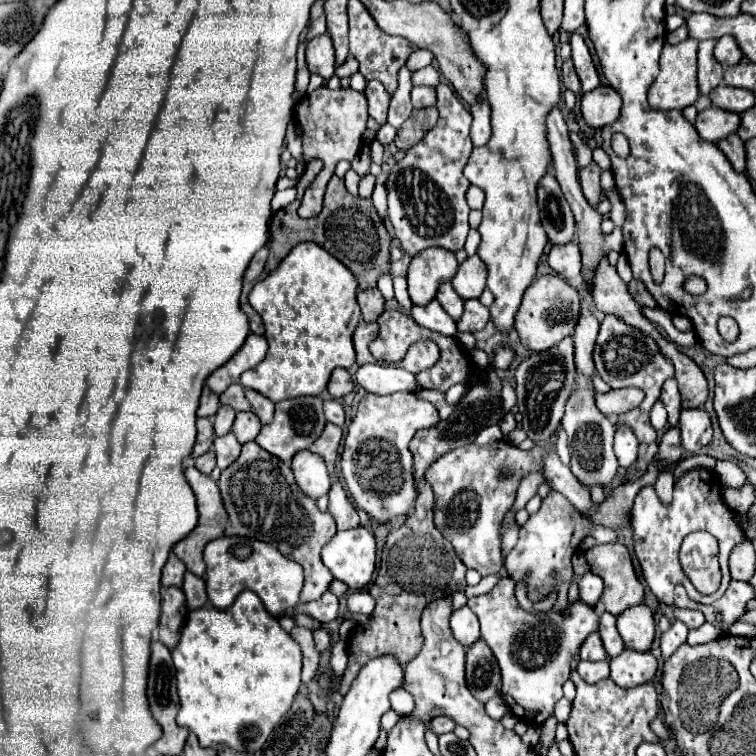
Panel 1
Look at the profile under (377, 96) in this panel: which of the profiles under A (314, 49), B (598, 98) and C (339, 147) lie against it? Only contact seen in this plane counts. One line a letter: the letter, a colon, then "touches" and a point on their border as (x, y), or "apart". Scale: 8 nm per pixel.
A: apart
B: apart
C: touches (367, 104)

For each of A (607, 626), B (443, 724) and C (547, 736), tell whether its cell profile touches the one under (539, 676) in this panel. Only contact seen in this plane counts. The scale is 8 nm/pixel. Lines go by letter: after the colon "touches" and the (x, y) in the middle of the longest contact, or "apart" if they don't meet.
A: touches (598, 622)
B: apart
C: touches (545, 720)

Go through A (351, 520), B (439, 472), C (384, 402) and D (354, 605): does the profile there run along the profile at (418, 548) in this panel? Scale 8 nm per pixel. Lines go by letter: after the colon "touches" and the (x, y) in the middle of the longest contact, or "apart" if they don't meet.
A: apart
B: touches (439, 530)
C: touches (414, 503)
D: touches (372, 598)

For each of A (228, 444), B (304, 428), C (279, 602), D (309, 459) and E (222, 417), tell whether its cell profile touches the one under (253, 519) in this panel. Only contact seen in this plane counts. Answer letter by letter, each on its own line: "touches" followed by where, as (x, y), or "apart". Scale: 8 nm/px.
A: touches (235, 460)
B: touches (270, 453)
C: touches (280, 552)
D: touches (298, 485)
E: apart

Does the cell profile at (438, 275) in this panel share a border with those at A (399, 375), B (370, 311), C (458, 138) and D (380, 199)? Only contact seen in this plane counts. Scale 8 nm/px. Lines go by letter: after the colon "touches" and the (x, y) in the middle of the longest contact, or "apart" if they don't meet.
A: apart
B: apart
C: touches (432, 247)
D: apart

